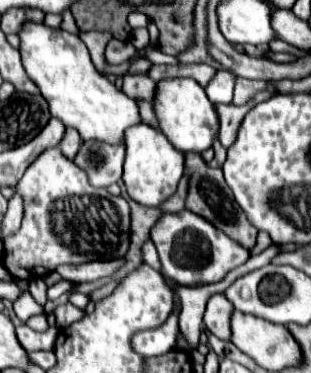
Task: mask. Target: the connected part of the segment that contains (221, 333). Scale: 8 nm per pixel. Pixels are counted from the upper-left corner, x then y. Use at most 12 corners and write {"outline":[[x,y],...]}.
{"outline":[[223,293],[207,301],[205,327],[215,337],[229,341],[233,305]]}

